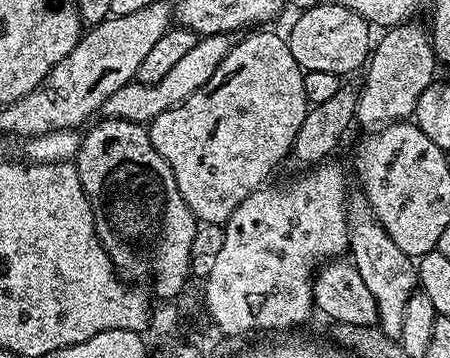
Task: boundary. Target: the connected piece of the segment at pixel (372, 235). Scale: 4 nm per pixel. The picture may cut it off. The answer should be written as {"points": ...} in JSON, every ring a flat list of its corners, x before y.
{"points":[[373,216,353,218,349,224,349,252,351,262,361,274,362,281,373,294,378,305,378,325,384,335,399,340,401,319,405,315,406,301,419,284,419,272,413,258,390,240,389,234]]}

